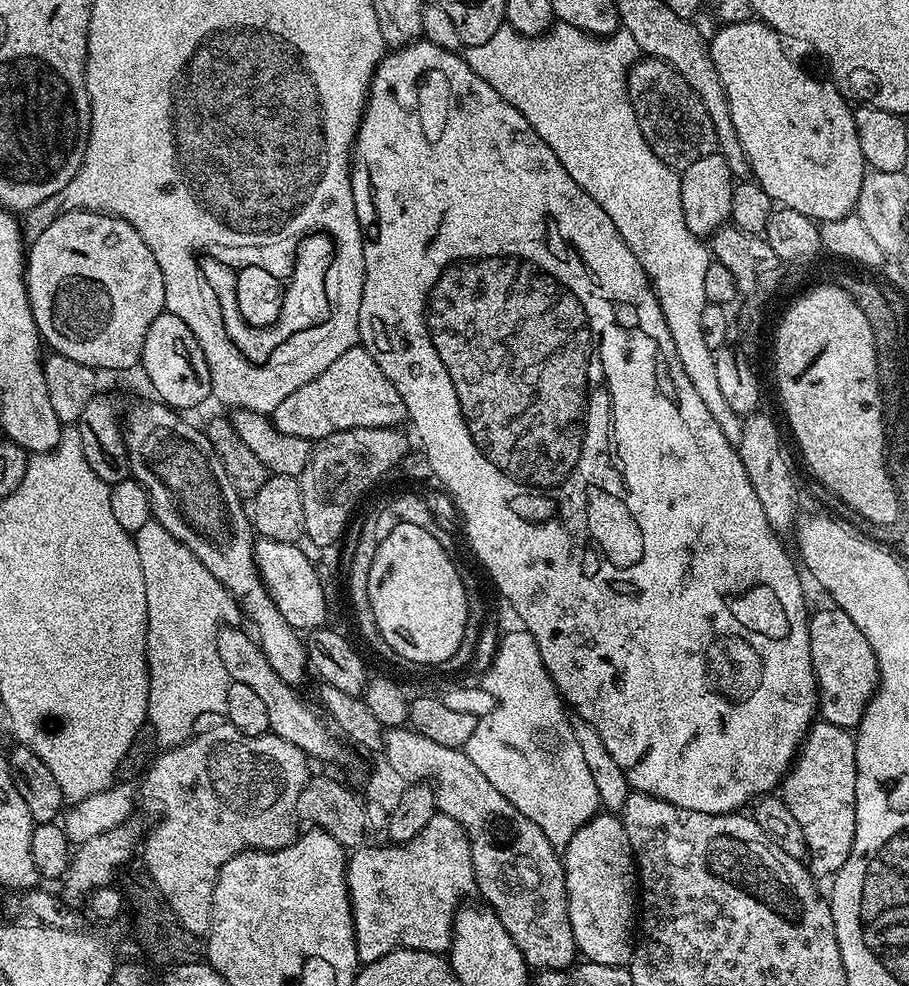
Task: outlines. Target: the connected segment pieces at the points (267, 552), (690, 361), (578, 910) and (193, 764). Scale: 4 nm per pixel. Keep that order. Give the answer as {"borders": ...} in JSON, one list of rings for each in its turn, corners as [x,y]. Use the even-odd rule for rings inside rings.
{"borders":[[[[257,539],[253,547],[253,558],[274,606],[278,606],[282,618],[286,618],[291,628],[311,630],[325,627],[327,620],[324,619],[328,616],[328,600],[324,597],[326,584],[320,580],[317,565],[306,558],[297,543]]],[[[553,23],[547,32],[539,36],[523,36],[513,28],[502,26],[494,30],[494,34],[482,46],[468,48],[466,59],[470,70],[478,74],[554,150],[558,162],[566,166],[566,174],[610,214],[610,222],[622,234],[622,242],[630,246],[630,254],[638,258],[642,270],[652,281],[652,289],[656,291],[658,302],[662,306],[662,314],[666,318],[666,326],[670,326],[670,338],[674,338],[674,350],[678,350],[678,362],[682,362],[682,370],[686,370],[686,378],[694,382],[694,390],[706,402],[706,410],[714,414],[720,404],[726,408],[726,414],[734,414],[730,405],[722,395],[716,370],[716,353],[706,346],[702,335],[702,310],[709,304],[706,298],[706,266],[710,262],[710,248],[701,237],[695,236],[686,226],[686,218],[682,214],[682,190],[680,189],[680,172],[666,166],[650,146],[646,146],[646,138],[642,138],[642,130],[638,130],[638,118],[634,114],[634,106],[630,106],[628,97],[628,71],[641,55],[639,46],[630,38],[630,34],[617,30],[611,34],[596,35],[583,32],[569,24]]],[[[597,814],[583,824],[562,850],[564,885],[576,951],[587,963],[623,968],[634,951],[634,925],[638,920],[638,873],[624,821],[616,814]]],[[[216,722],[213,728],[197,731],[191,740],[184,744],[179,744],[177,748],[163,749],[159,754],[160,757],[153,762],[148,768],[148,773],[144,776],[144,792],[142,788],[142,796],[148,800],[153,800],[160,807],[160,821],[153,826],[142,840],[142,856],[144,852],[144,864],[148,867],[151,883],[160,891],[164,903],[170,906],[170,910],[174,910],[176,920],[186,926],[186,930],[190,930],[198,938],[203,937],[208,931],[208,923],[212,921],[212,895],[214,894],[214,886],[218,874],[222,870],[222,866],[226,862],[230,862],[230,858],[234,858],[240,852],[248,852],[249,850],[266,850],[273,852],[279,848],[286,847],[291,844],[298,835],[298,819],[296,811],[298,810],[298,796],[302,792],[302,788],[306,786],[310,777],[309,757],[305,756],[302,750],[298,750],[298,746],[293,746],[290,742],[286,742],[286,738],[278,738],[271,734],[263,736],[247,736],[238,730],[234,730],[234,726],[227,722]]]]}

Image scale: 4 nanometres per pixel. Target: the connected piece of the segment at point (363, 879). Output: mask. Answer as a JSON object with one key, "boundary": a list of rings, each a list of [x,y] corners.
{"boundary":[[[438,814],[410,842],[374,847],[355,849],[348,856],[357,961],[366,965],[399,948],[447,953],[452,947],[452,919],[464,899],[476,892],[470,841],[462,826]]]}

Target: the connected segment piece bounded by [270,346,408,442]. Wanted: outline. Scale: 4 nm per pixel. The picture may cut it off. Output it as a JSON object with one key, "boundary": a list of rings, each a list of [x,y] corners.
{"boundary":[[[357,346],[326,366],[318,378],[298,386],[270,413],[270,419],[282,434],[315,442],[351,428],[394,428],[405,423],[407,414],[398,390],[394,390],[394,382],[382,374],[382,366],[374,362],[366,349]]]}

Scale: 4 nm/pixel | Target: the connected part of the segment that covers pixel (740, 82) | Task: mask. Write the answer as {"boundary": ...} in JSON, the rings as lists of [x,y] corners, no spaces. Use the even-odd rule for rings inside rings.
{"boundary":[[[753,18],[746,22],[725,24],[717,29],[716,37],[711,37],[710,40],[714,66],[722,78],[722,86],[726,90],[726,98],[730,102],[730,118],[734,118],[734,130],[738,130],[738,142],[742,142],[742,150],[746,150],[746,158],[752,163],[751,175],[756,183],[762,186],[762,190],[766,190],[766,194],[770,194],[772,201],[779,207],[798,210],[798,214],[806,214],[811,220],[823,222],[841,219],[843,216],[849,215],[856,207],[858,194],[862,190],[862,182],[866,175],[862,146],[858,146],[858,130],[854,126],[853,109],[850,107],[849,101],[842,95],[835,83],[829,82],[827,79],[825,79],[826,81],[819,80],[818,77],[811,76],[806,69],[799,68],[788,57],[788,52],[784,49],[785,41],[780,33],[764,21]]]}

